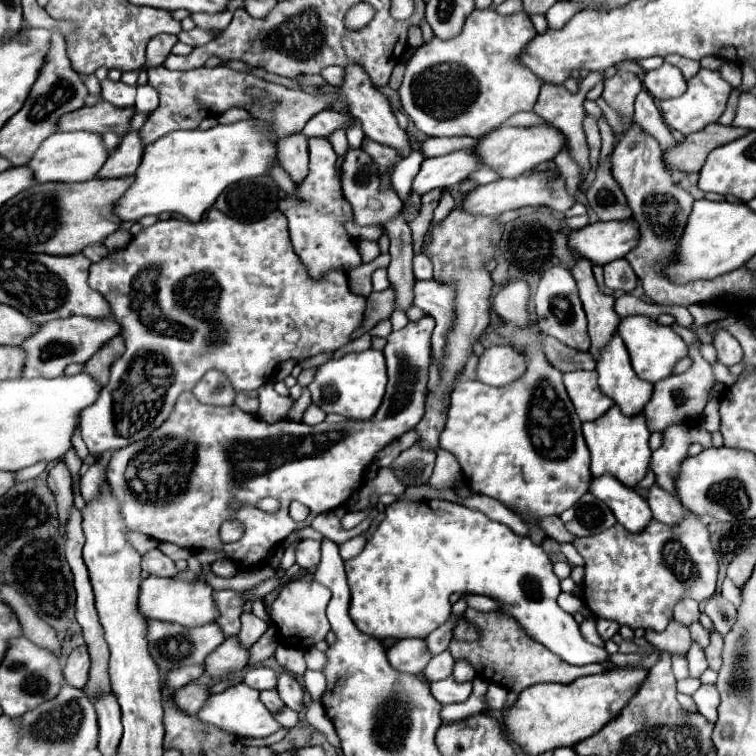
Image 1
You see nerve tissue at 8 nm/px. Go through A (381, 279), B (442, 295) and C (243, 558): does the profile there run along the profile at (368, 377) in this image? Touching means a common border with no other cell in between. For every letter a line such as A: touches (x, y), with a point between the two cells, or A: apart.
A: apart
B: apart
C: touches (380, 403)

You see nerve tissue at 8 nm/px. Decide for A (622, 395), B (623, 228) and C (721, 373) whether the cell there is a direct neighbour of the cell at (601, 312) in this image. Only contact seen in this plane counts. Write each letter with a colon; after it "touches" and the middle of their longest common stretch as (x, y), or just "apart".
A: touches (605, 344)
B: touches (586, 258)
C: apart

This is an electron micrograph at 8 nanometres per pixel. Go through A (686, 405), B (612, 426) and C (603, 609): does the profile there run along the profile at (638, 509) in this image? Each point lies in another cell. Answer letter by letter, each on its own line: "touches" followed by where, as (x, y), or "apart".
A: apart
B: touches (615, 479)
C: touches (634, 532)

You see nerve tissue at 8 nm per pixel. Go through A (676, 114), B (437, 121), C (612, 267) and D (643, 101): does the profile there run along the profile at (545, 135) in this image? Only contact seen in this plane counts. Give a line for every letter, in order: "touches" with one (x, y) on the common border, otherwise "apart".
A: apart
B: touches (489, 132)
C: apart
D: apart

